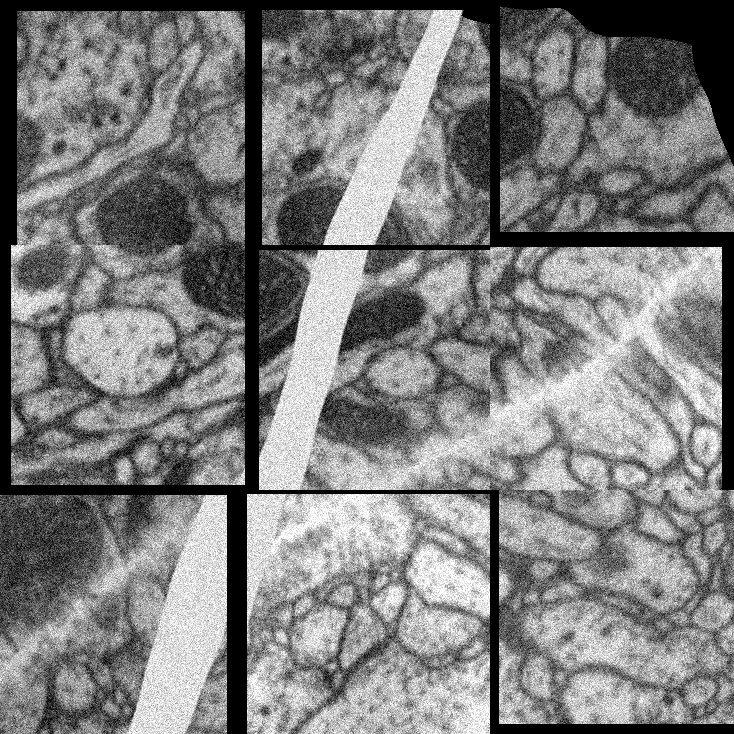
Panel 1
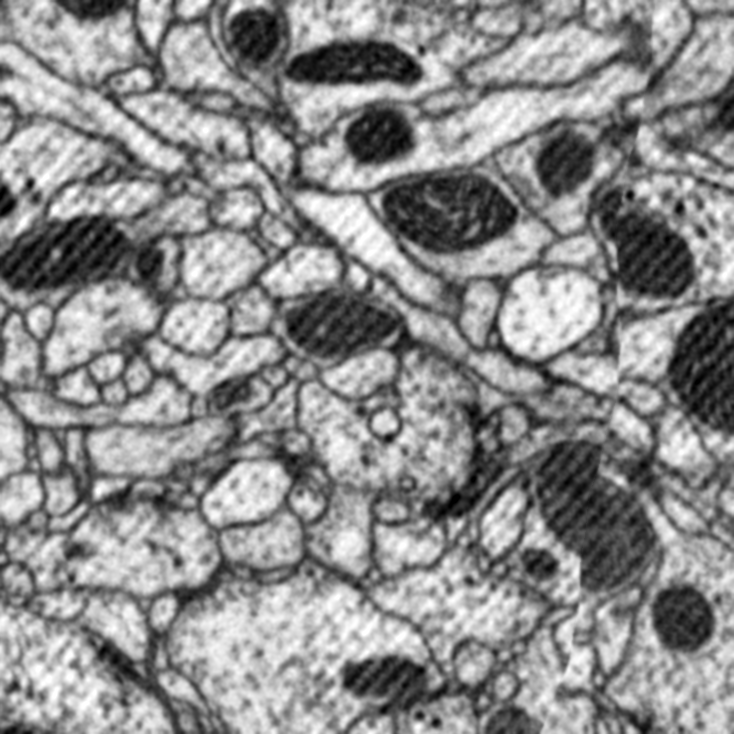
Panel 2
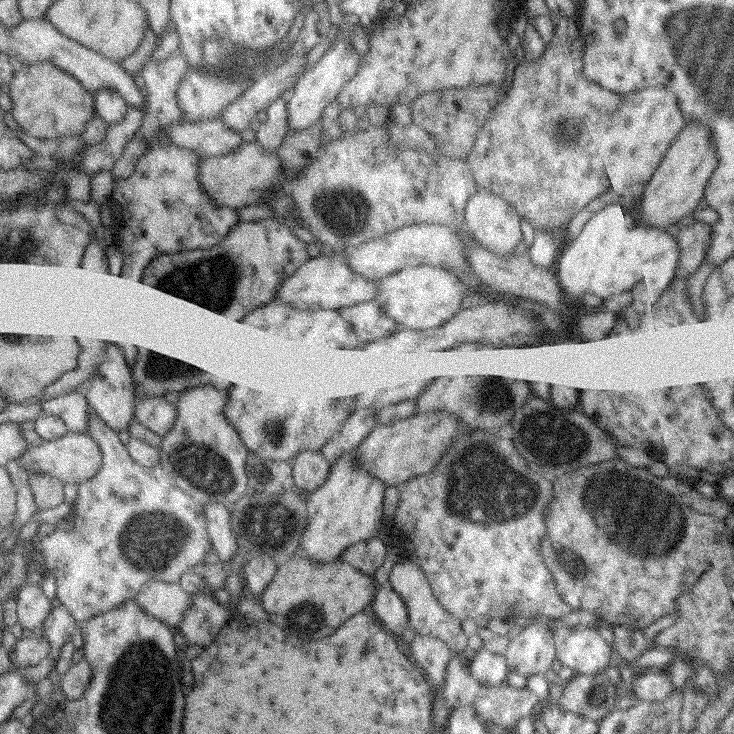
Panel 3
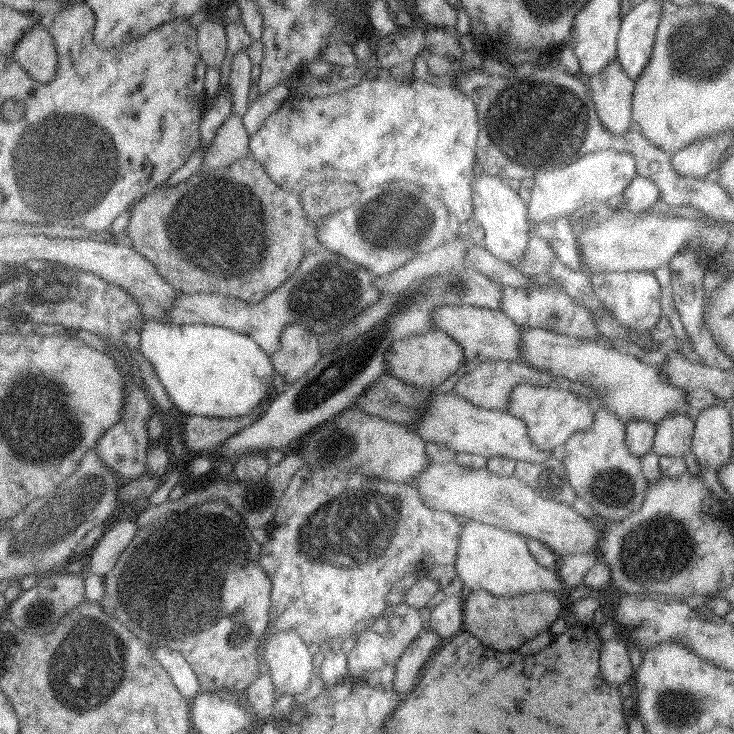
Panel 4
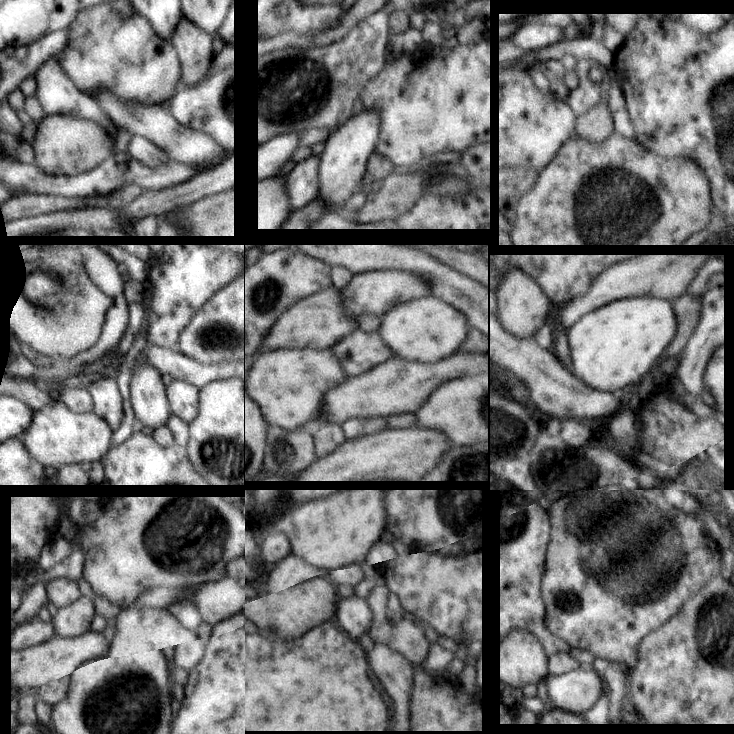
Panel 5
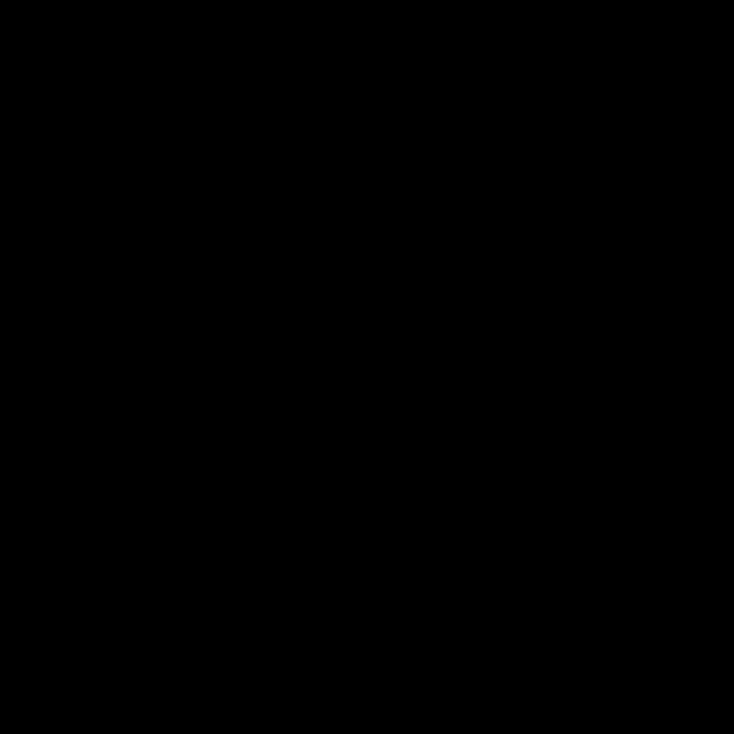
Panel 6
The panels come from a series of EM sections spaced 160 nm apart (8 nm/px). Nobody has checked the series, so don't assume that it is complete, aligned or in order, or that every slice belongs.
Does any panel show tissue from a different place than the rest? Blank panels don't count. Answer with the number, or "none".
none

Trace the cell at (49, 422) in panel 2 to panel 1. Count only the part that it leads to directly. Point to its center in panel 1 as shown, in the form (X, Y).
(584, 491)

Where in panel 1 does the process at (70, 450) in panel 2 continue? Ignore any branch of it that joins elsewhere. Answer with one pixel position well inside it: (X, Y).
(652, 522)

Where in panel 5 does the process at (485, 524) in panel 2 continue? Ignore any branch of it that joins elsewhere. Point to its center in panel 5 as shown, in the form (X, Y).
(519, 661)

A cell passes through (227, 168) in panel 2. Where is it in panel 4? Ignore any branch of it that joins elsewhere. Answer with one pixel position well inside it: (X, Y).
(641, 196)

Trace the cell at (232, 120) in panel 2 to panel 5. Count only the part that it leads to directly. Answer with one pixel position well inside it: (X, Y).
(556, 394)

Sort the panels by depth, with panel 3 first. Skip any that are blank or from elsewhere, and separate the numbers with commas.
3, 5, 4, 1, 2

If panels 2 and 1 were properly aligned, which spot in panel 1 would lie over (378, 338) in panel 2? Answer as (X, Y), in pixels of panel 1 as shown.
(346, 431)

